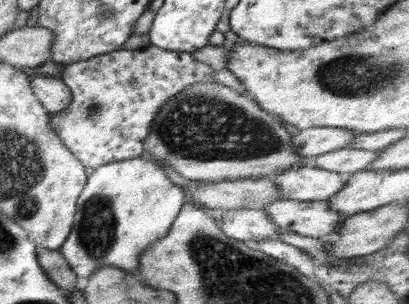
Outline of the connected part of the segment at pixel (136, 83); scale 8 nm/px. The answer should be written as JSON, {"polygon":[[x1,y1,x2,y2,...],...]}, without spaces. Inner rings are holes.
{"polygon":[[152,45,146,47,146,50,118,49,63,67,65,68,61,77,64,84,70,88,72,101,66,109,48,113,48,124,58,134,62,144,84,166,93,169,110,162,139,157,145,149,145,140,150,134,150,123,154,122,158,109,170,100,170,97,178,95,192,84,214,81,214,70,207,64,198,62,191,53,166,50]]}

